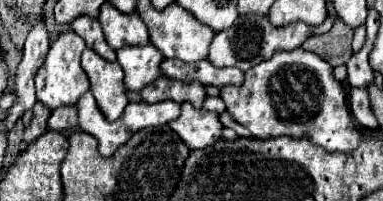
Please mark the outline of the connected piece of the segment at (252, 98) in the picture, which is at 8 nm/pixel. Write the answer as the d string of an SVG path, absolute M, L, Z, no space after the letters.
M303 48L283 50L275 58L247 70L241 86L221 88L221 98L231 116L255 138L307 136L329 152L349 152L359 144L359 126L347 110L345 90L335 80L333 68Z

